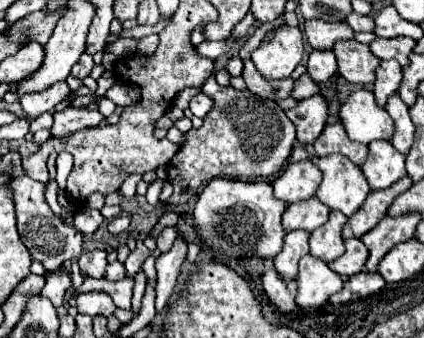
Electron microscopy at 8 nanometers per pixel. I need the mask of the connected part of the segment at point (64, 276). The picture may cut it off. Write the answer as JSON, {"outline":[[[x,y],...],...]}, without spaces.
{"outline":[[[62,268],[62,270],[56,270],[54,274],[46,272],[46,286],[42,288],[42,296],[48,298],[56,308],[64,306],[64,296],[66,296],[66,290],[72,286],[72,274],[70,270]]]}

